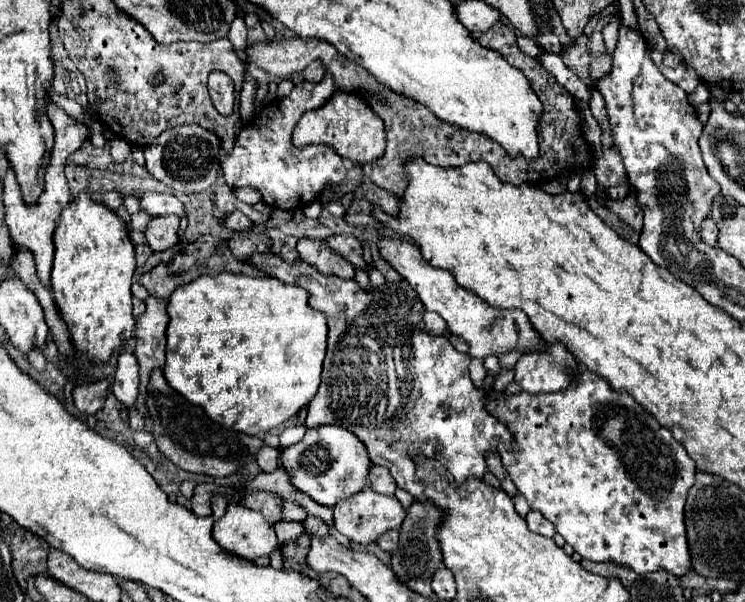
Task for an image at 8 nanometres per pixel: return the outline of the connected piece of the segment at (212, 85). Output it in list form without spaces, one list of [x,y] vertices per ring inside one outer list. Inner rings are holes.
[[[213,71],[209,77],[209,95],[215,105],[215,109],[221,115],[231,115],[233,113],[233,103],[235,103],[235,89],[231,77],[221,71]]]

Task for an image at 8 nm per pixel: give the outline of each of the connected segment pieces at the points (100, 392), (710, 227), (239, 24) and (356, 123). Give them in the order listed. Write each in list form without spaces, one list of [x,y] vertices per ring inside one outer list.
[[[107,381],[77,385],[73,389],[73,401],[75,401],[75,407],[79,409],[79,413],[81,415],[93,415],[93,413],[97,413],[103,407],[103,403],[105,403],[107,387],[109,387]]]
[[[705,219],[701,223],[701,239],[711,245],[711,247],[717,247],[717,237],[719,237],[719,231],[717,231],[717,225],[713,223],[713,219]]]
[[[237,17],[231,23],[231,29],[229,29],[227,39],[233,43],[233,47],[235,47],[237,53],[243,53],[243,49],[247,45],[247,27],[245,27],[245,19],[243,17]]]
[[[335,91],[323,107],[305,111],[299,125],[293,129],[293,143],[295,147],[305,147],[309,143],[327,143],[341,157],[349,157],[355,165],[371,163],[385,151],[383,119],[371,113],[371,107],[363,103],[363,95],[347,95],[347,91]]]

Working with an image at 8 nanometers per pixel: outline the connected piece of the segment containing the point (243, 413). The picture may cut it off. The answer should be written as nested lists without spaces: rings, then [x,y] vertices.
[[[219,273],[219,275],[201,275],[199,279],[187,283],[185,287],[177,287],[177,291],[169,297],[167,305],[167,315],[169,315],[169,325],[167,325],[167,363],[165,363],[165,379],[167,383],[179,391],[189,403],[195,403],[205,409],[205,413],[219,425],[223,427],[235,427],[235,431],[243,431],[247,435],[257,435],[263,437],[267,431],[279,427],[287,419],[295,417],[301,407],[305,407],[313,395],[317,393],[317,387],[321,383],[321,367],[325,359],[325,347],[327,347],[327,321],[325,315],[315,311],[309,303],[309,295],[305,289],[297,285],[283,283],[273,277],[247,277],[247,275],[237,275],[237,273]]]

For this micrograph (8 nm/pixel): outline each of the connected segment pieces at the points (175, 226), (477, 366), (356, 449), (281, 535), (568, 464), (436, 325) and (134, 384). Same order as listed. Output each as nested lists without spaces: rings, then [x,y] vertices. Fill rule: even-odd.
[[[177,215],[155,217],[145,231],[149,247],[153,251],[163,251],[163,249],[175,245],[179,239],[179,223],[181,223],[181,217],[177,217]]]
[[[471,359],[471,363],[469,363],[469,371],[471,371],[471,379],[475,381],[475,385],[481,387],[481,385],[483,385],[483,377],[485,377],[483,361],[481,361],[481,359]]]
[[[335,425],[309,429],[299,443],[283,451],[283,465],[291,477],[291,483],[325,507],[333,507],[337,501],[349,499],[351,495],[363,491],[371,469],[363,441],[357,439],[351,431]]]
[[[277,521],[275,533],[277,533],[279,543],[287,543],[287,541],[299,537],[303,533],[303,527],[301,527],[301,523],[295,523],[295,521]]]
[[[581,371],[579,377],[575,381],[571,381],[571,385],[567,389],[563,389],[563,391],[557,391],[557,393],[539,393],[539,395],[531,395],[531,393],[523,393],[521,391],[521,393],[511,395],[511,397],[489,393],[485,405],[487,405],[487,411],[491,415],[499,417],[501,421],[507,421],[511,433],[515,435],[515,443],[503,443],[497,449],[499,455],[501,455],[503,467],[507,469],[507,473],[513,479],[515,487],[527,499],[529,507],[541,511],[543,517],[549,519],[555,525],[557,533],[563,535],[565,541],[581,557],[591,559],[591,561],[615,561],[615,563],[631,567],[635,573],[657,571],[657,567],[663,567],[663,569],[667,569],[673,575],[685,575],[687,571],[691,571],[691,557],[689,557],[685,523],[683,523],[683,505],[685,505],[685,499],[687,499],[687,493],[689,493],[691,485],[695,483],[695,463],[687,455],[687,451],[673,439],[671,431],[661,427],[631,395],[613,391],[607,381],[603,381],[599,375],[595,375],[591,371]]]
[[[425,313],[425,329],[431,335],[445,335],[447,323],[437,313]]]
[[[121,351],[113,381],[113,393],[123,407],[133,407],[139,395],[139,363],[135,353]]]

